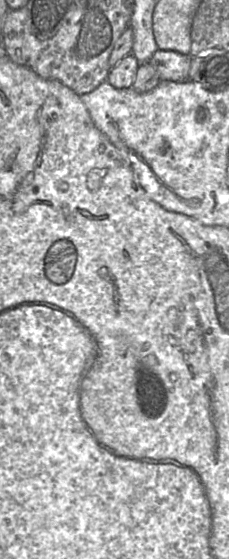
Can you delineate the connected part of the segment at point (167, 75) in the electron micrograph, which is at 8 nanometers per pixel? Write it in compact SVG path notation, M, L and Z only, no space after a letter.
M157 50L148 61L161 80L185 82L188 79L191 56L171 50Z

